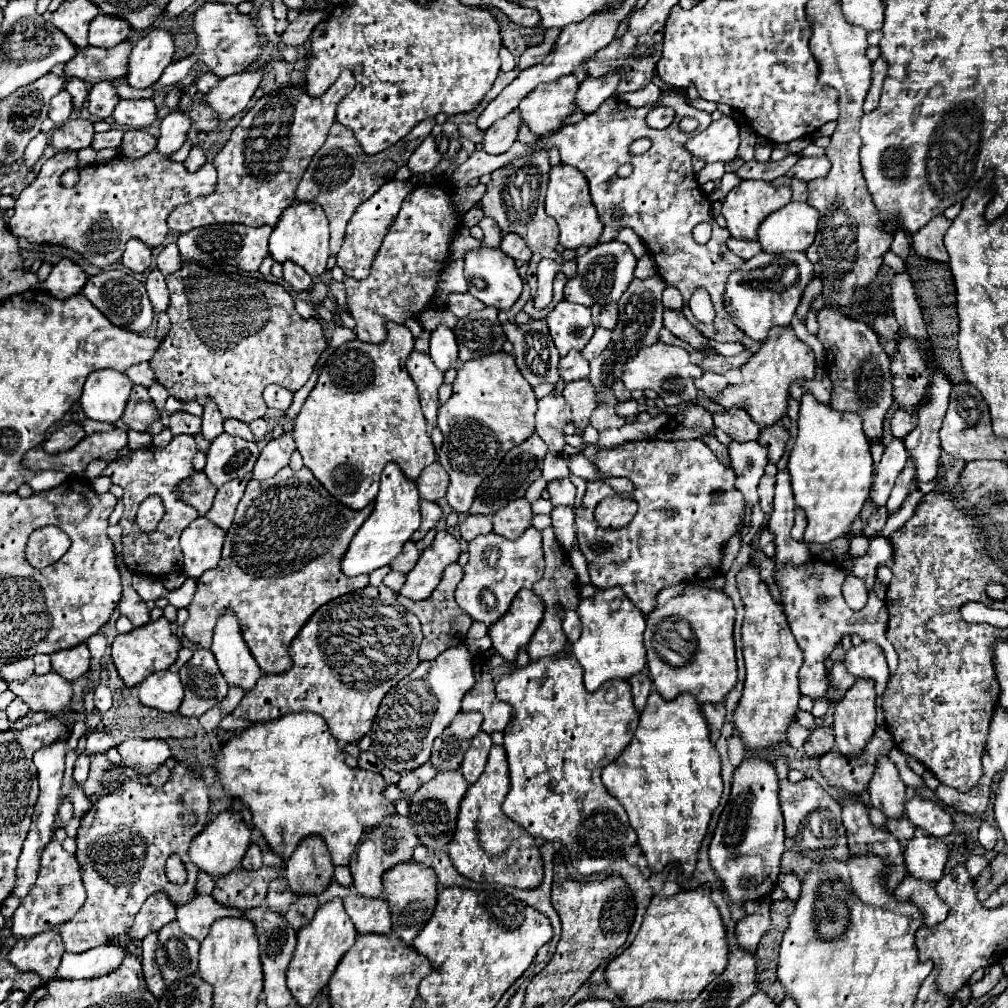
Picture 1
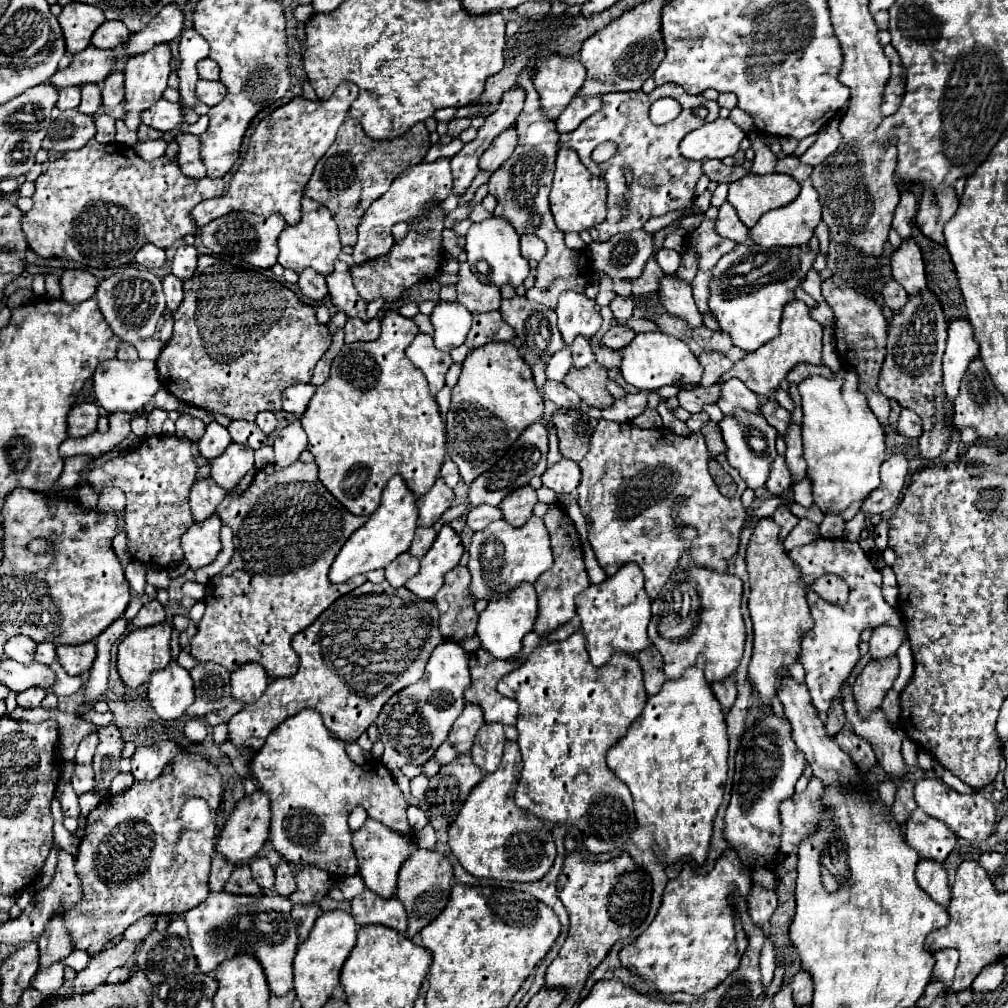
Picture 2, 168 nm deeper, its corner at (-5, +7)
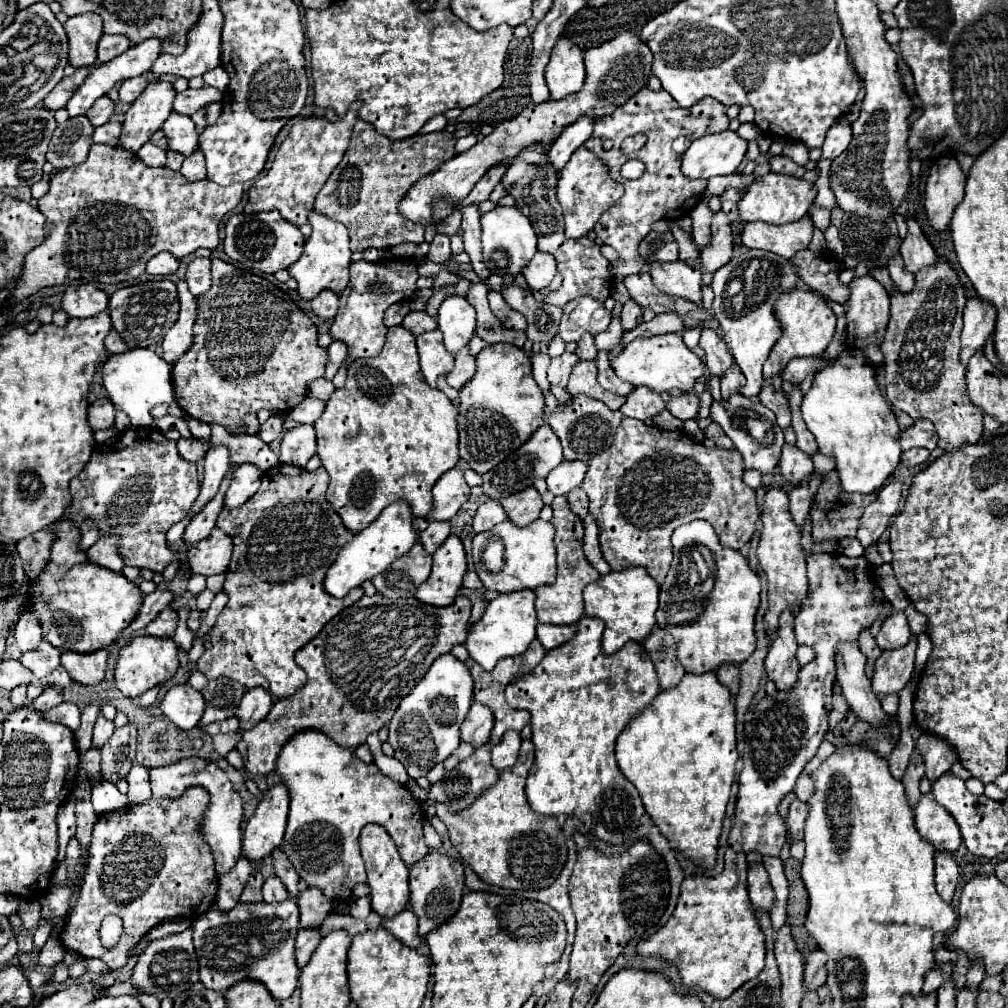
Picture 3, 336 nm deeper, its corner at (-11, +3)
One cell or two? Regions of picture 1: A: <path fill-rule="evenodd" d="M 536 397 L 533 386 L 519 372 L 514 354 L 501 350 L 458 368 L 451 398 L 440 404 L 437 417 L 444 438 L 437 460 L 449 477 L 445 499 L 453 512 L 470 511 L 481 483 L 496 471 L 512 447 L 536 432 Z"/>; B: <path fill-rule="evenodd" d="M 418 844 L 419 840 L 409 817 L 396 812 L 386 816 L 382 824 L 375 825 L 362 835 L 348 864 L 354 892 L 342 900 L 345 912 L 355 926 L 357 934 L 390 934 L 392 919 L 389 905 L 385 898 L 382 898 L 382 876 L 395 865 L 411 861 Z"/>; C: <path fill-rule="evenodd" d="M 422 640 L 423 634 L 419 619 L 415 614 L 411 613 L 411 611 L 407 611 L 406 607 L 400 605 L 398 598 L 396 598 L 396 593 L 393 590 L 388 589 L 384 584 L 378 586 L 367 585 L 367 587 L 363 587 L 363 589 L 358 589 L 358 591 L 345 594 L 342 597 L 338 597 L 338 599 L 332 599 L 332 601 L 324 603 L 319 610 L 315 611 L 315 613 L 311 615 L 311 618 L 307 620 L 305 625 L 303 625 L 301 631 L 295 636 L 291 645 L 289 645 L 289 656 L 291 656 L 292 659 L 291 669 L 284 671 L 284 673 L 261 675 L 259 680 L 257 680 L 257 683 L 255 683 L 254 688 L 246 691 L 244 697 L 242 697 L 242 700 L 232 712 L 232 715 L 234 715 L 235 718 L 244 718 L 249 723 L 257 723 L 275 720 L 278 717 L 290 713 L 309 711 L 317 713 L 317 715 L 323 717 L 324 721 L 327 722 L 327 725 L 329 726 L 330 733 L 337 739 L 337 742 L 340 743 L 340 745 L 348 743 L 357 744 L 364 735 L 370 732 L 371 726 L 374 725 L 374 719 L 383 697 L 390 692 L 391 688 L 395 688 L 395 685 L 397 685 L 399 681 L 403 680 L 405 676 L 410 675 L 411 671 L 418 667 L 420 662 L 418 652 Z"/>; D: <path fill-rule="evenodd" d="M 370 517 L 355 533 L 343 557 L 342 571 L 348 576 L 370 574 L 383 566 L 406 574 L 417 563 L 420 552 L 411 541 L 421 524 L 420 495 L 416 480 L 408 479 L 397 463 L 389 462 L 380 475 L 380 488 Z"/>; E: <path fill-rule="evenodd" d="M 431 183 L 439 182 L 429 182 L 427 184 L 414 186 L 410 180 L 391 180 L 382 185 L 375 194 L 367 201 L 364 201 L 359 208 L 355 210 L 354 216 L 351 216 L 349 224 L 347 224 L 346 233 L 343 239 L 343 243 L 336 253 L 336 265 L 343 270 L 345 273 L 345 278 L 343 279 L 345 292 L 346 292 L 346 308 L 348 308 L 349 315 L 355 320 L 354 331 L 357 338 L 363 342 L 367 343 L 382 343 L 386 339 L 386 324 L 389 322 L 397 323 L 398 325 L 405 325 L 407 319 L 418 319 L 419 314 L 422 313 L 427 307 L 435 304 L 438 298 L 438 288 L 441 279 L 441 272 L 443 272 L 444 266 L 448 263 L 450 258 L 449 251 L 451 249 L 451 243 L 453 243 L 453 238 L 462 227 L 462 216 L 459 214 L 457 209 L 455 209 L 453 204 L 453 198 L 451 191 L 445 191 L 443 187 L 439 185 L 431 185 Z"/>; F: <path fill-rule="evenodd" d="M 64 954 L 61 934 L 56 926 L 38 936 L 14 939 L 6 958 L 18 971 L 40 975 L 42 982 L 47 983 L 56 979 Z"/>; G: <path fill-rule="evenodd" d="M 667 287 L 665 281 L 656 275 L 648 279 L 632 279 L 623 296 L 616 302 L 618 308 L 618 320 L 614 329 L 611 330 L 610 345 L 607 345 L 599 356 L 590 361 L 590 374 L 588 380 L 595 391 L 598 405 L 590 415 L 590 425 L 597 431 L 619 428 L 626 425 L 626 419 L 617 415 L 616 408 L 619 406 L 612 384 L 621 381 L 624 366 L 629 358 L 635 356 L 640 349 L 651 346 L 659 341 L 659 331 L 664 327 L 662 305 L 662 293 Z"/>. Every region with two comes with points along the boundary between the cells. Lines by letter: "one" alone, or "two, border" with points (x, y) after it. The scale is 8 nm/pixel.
A: one
B: two, border (354, 892), (369, 897), (381, 898)
C: one
D: two, border (410, 540), (401, 547), (398, 555), (390, 565)
E: two, border (414, 186), (404, 197), (400, 209), (387, 226), (368, 274), (361, 279), (345, 276)
F: one
G: one

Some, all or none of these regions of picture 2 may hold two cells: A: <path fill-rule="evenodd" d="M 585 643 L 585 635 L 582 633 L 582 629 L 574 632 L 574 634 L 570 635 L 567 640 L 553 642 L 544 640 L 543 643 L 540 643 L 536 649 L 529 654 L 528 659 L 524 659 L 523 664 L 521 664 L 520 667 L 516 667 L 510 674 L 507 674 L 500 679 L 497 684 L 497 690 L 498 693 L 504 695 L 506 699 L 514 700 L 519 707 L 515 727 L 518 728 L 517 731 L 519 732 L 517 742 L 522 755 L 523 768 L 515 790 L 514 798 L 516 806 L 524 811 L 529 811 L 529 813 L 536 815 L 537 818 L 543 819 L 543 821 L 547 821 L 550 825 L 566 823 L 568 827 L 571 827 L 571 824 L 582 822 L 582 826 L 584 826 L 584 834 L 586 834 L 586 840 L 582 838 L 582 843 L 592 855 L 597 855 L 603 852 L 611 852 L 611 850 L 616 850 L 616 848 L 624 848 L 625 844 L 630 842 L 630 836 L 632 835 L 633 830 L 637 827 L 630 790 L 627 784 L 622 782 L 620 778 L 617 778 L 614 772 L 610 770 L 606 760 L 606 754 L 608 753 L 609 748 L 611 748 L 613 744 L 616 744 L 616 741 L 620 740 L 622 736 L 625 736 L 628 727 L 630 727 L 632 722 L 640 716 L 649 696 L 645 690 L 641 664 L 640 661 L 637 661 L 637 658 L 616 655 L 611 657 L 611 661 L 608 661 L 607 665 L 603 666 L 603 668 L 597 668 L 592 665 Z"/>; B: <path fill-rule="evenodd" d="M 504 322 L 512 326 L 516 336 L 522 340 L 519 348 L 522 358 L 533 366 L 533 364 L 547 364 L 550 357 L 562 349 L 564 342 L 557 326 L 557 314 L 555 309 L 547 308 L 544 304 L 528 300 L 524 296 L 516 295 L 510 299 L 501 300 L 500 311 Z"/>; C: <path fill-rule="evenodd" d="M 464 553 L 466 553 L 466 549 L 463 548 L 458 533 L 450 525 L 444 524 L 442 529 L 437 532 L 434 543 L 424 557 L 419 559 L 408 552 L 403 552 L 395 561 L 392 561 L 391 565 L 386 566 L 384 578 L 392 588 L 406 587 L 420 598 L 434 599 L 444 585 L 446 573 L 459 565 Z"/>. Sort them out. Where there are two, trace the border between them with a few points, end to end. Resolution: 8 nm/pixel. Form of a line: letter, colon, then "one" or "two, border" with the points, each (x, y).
A: one
B: one
C: two, border (420, 559), (419, 570), (404, 586)

